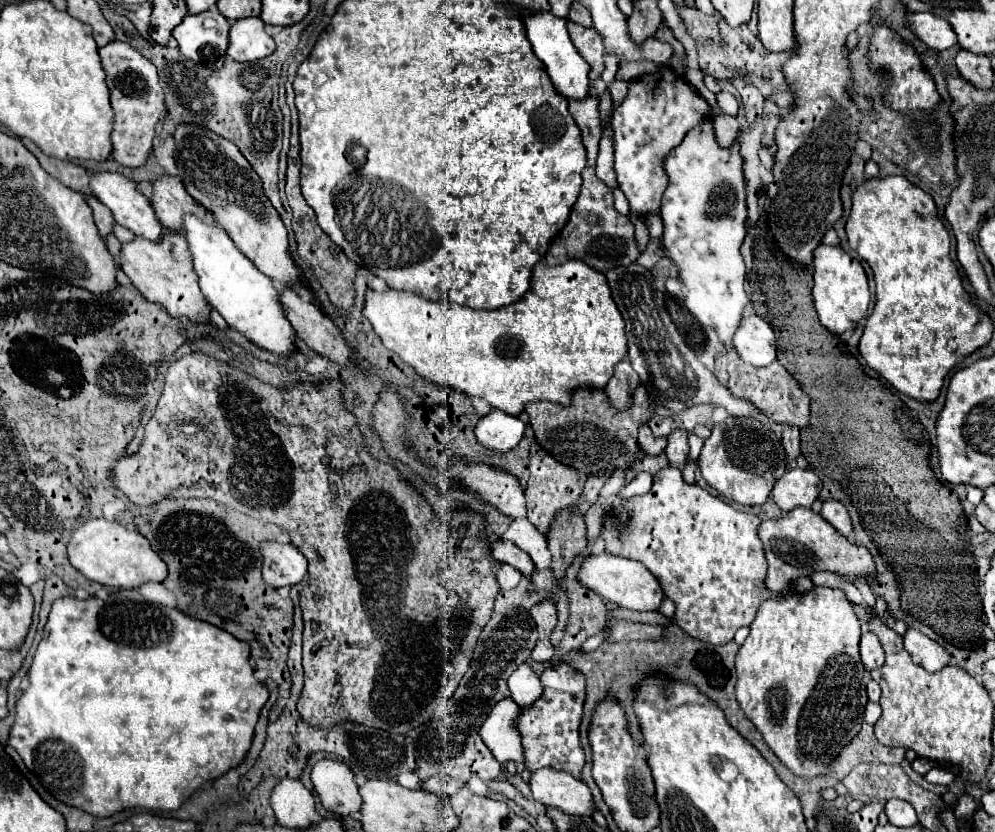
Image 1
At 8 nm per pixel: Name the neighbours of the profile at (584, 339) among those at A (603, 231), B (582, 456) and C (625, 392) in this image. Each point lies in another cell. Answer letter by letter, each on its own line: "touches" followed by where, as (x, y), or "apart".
A: touches (575, 259)
B: touches (561, 403)
C: touches (614, 372)

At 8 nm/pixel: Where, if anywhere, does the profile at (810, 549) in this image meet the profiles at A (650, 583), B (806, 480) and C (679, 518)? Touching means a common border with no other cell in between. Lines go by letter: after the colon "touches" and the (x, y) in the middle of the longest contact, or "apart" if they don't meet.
A: apart
B: touches (796, 508)
C: touches (766, 561)

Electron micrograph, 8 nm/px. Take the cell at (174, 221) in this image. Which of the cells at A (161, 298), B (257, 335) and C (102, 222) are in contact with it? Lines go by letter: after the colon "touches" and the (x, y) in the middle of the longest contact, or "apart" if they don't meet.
A: touches (173, 230)
B: touches (197, 216)
C: apart

